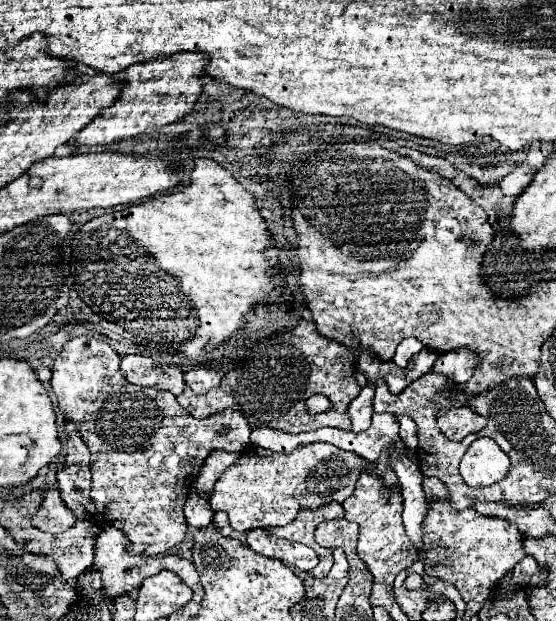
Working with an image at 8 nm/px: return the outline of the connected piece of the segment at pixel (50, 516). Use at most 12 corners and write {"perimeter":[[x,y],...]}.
{"perimeter":[[58,487],[46,493],[32,525],[56,535],[68,531],[76,517]]}

